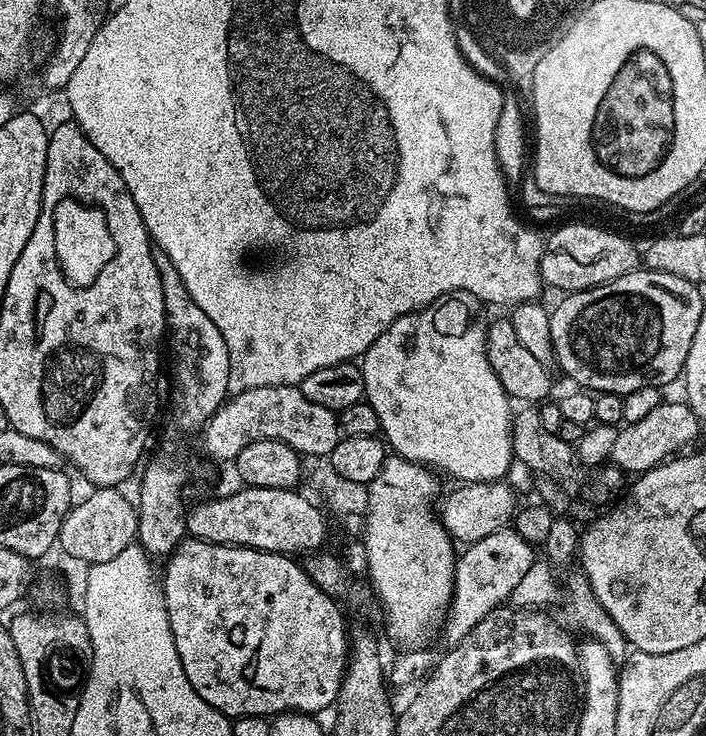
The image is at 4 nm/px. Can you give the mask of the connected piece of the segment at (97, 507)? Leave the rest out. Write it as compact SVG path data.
M119 487L96 488L84 501L73 503L60 524L59 542L67 554L87 566L110 562L137 539L138 508L120 493Z

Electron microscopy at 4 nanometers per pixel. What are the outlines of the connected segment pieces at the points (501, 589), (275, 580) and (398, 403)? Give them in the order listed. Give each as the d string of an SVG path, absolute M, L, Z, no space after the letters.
M512 526L494 530L494 534L486 534L486 538L467 545L463 551L456 561L452 601L442 621L444 636L452 646L466 638L466 634L470 634L470 630L474 630L474 626L486 618L486 614L511 601L515 586L518 586L536 559L535 547L521 538Z
M185 538L176 547L172 555L167 557L168 564L162 568L162 587L164 601L168 611L170 630L174 634L174 646L178 646L178 658L182 658L182 670L186 670L186 678L190 678L190 686L198 690L198 698L202 702L210 702L214 710L223 716L267 716L275 718L287 711L305 714L320 714L323 708L331 709L336 703L336 695L340 693L340 683L344 680L344 669L348 667L350 656L350 628L344 625L341 605L326 595L305 574L303 567L296 564L291 555L279 552L263 552L253 548L233 548L230 544L211 544L205 540Z
M447 292L445 296L440 296L434 302L430 302L425 308L420 308L417 312L411 312L405 316L399 316L388 327L382 335L377 338L364 351L360 373L364 376L364 400L370 406L374 406L374 414L378 414L380 432L386 441L387 447L392 448L397 457L401 460L409 460L415 464L422 464L425 468L431 468L437 473L445 472L448 476L453 476L456 482L466 484L477 484L478 482L490 482L491 480L503 481L504 475L508 472L508 467L514 464L512 455L512 417L514 415L513 405L510 403L508 391L498 382L498 374L490 366L490 358L486 358L486 334L490 323L489 317L484 317L485 301L479 300L474 294L469 292Z

